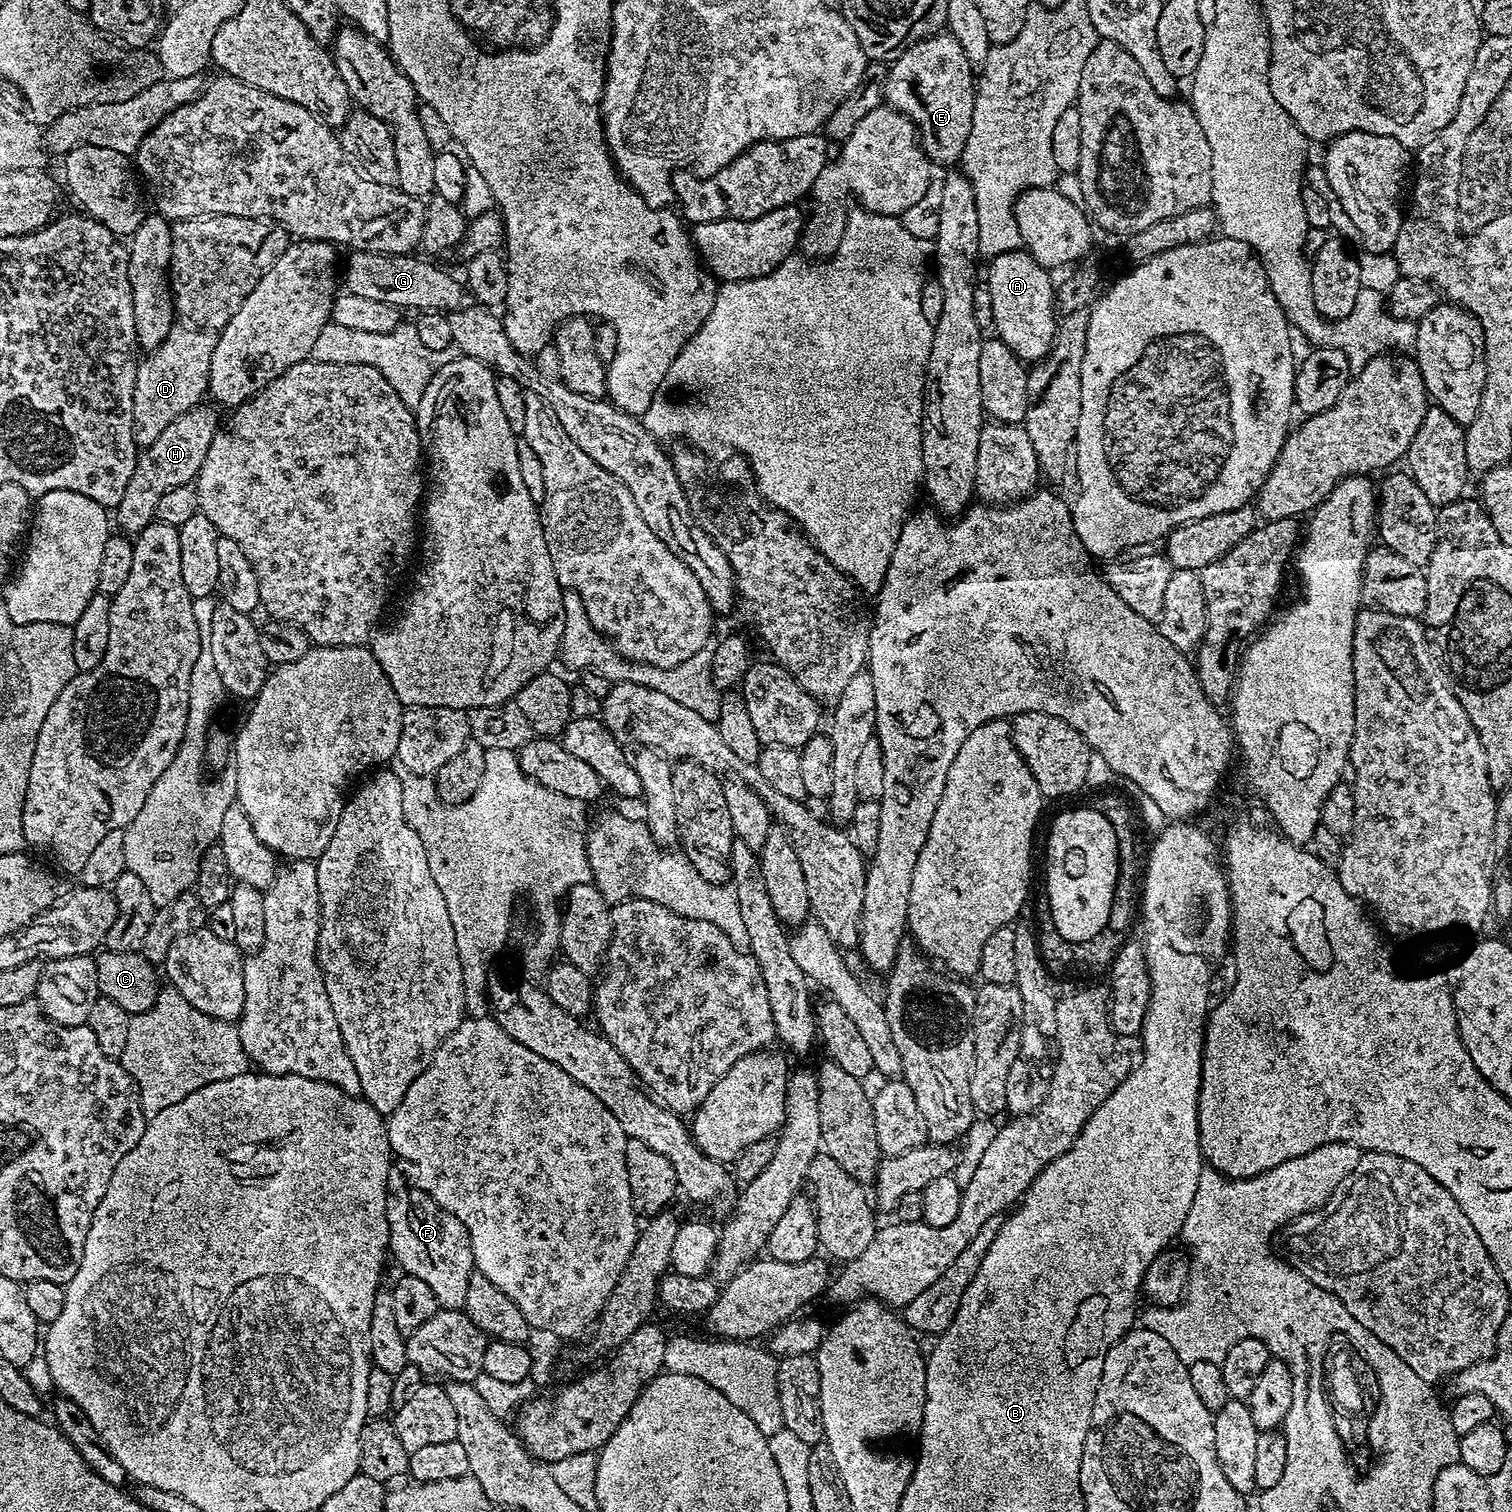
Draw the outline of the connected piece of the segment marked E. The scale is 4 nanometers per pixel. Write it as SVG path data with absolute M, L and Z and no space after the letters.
M947 34L930 36L927 40L920 40L907 48L900 57L887 65L887 69L888 77L884 79L884 99L916 127L916 135L921 148L924 149L924 155L936 166L952 164L955 160L957 163L964 155L966 138L970 138L976 101L974 65L966 58L966 54L962 54L962 46L958 46L956 39Z

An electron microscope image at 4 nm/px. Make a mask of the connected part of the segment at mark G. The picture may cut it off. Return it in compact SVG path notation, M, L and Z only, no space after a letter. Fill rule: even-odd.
M352 252L344 268L346 292L359 297L374 298L401 310L455 310L465 303L466 288L459 279L435 268L427 259L419 260L416 254L383 256L377 252Z

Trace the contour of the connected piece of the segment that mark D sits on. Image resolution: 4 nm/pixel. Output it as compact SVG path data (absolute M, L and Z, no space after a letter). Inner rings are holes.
M187 322L177 323L162 342L139 361L134 382L134 410L132 433L137 449L150 446L182 414L196 407L205 399L210 374L210 358L214 358L216 336Z

